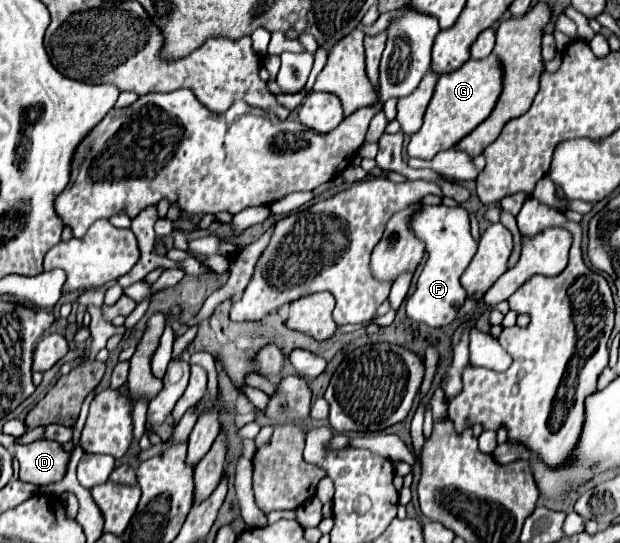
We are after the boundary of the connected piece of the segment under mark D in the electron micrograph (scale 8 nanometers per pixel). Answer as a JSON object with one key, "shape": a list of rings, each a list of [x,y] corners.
{"shape":[[[38,439],[28,445],[16,445],[16,459],[20,463],[20,479],[32,485],[50,485],[66,477],[70,451],[58,441]]]}

